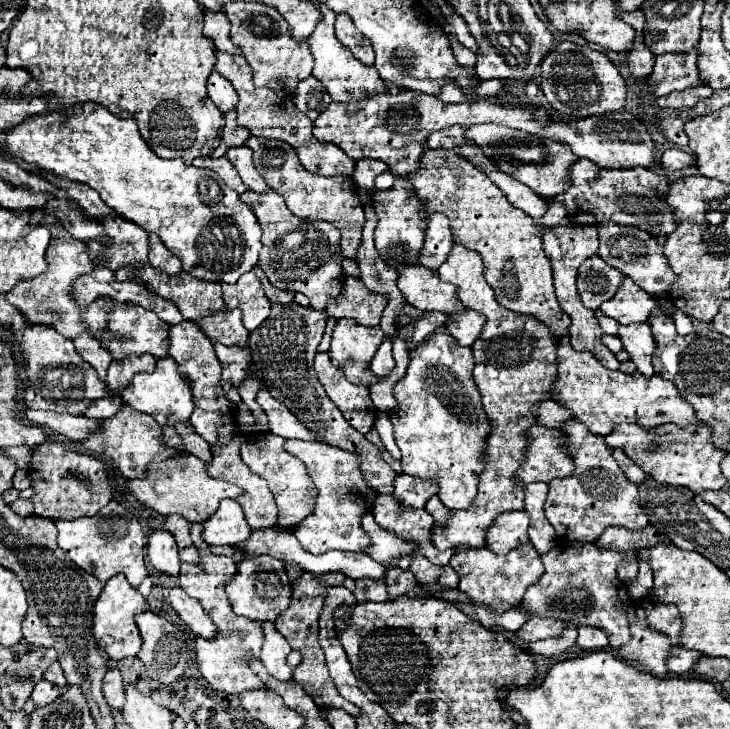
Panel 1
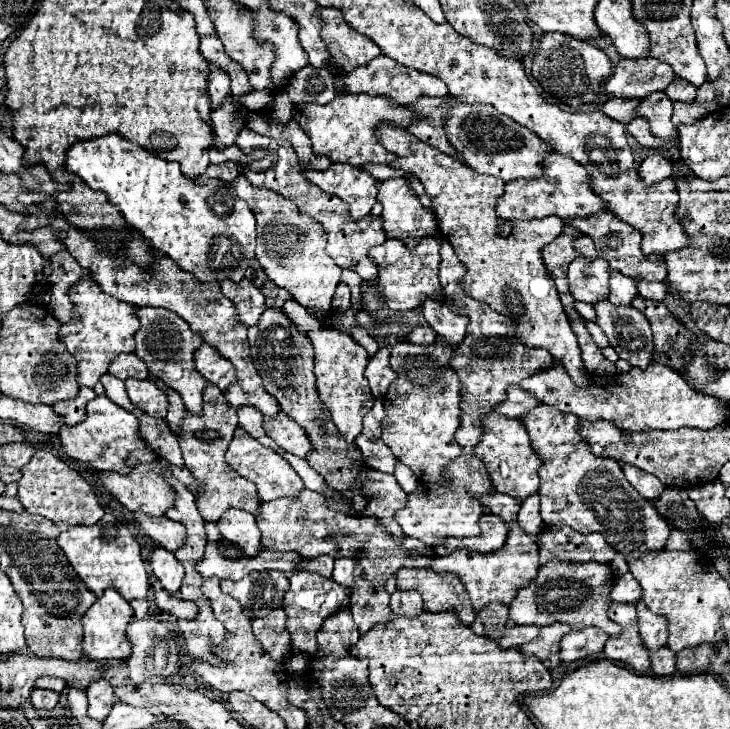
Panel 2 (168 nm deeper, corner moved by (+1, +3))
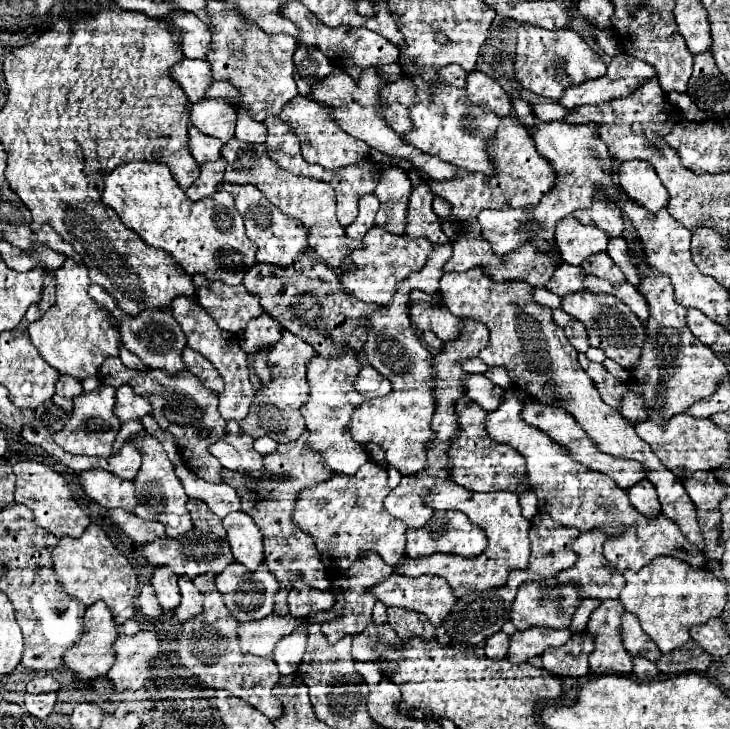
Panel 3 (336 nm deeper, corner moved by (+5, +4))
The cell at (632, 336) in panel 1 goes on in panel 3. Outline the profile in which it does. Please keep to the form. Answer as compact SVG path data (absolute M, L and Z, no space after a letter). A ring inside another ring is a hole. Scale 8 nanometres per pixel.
M582 291L576 295L564 297L562 309L586 325L592 347L604 349L606 357L614 359L618 365L622 365L628 371L632 367L636 367L636 363L640 361L642 345L646 341L646 331L644 331L644 325L640 323L640 319L632 311L628 311L628 307L624 303L620 303L620 299L616 299L612 295L604 295L604 293Z

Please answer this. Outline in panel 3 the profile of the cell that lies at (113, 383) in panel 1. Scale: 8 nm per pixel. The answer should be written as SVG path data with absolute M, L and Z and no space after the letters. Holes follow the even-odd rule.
M120 357L106 359L100 367L98 377L106 385L120 387L122 383L126 383L126 385L134 387L136 393L144 393L144 397L150 399L150 403L152 403L152 417L158 419L158 425L162 429L166 429L168 433L174 435L176 445L180 447L180 457L182 457L184 465L196 477L200 477L208 483L224 483L224 479L220 475L222 465L218 463L218 459L212 457L208 447L226 435L226 421L222 419L222 415L216 409L218 395L208 391L208 387L204 387L198 377L194 377L190 371L188 371L188 375L170 377L170 375L164 375L164 371L156 371L156 369L148 369L148 371L128 369L120 361Z

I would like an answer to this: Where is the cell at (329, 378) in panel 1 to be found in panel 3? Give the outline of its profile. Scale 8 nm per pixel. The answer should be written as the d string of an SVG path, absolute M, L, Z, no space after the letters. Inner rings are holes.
M350 347L340 357L332 355L324 359L320 355L314 355L308 361L310 395L308 403L304 403L300 409L302 417L306 419L306 429L310 431L308 447L324 455L324 465L328 469L342 475L354 475L368 461L368 453L360 443L352 439L352 433L348 429L352 413L364 403L364 397L352 387L360 369L360 353L352 351Z

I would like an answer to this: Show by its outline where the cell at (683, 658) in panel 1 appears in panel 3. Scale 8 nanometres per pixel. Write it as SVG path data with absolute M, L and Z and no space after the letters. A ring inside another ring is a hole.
M634 657L634 669L632 669L632 673L638 679L644 679L644 681L660 677L660 671L658 671L656 663L650 661L650 659L644 659L644 657Z

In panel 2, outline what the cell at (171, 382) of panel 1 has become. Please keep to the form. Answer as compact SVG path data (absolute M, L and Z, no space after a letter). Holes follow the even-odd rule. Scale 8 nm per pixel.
M128 378L126 380L126 392L128 392L130 402L136 408L144 410L146 414L150 414L154 418L166 418L166 408L168 408L166 392L156 388L150 380Z

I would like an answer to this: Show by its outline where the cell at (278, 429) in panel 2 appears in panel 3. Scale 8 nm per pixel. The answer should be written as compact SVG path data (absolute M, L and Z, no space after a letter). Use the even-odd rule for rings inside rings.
M284 331L282 339L270 349L268 363L272 371L272 383L266 389L256 391L256 399L250 407L246 419L240 421L240 429L246 431L250 437L268 435L276 439L276 443L290 443L294 441L294 433L302 433L304 417L300 415L300 407L308 401L308 381L306 381L306 363L314 355L314 347L308 345L298 335Z

